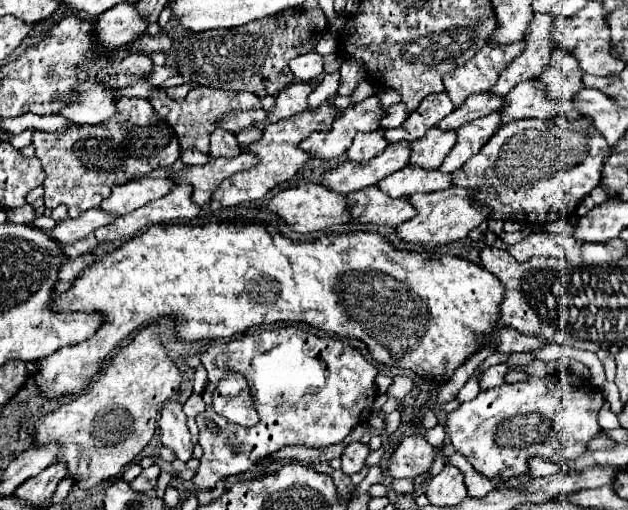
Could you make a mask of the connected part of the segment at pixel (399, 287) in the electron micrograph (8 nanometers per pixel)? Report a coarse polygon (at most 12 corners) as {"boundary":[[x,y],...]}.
{"boundary":[[155,225],[51,305],[107,319],[41,359],[81,393],[161,315],[185,341],[303,321],[449,379],[505,287],[371,231]]}

